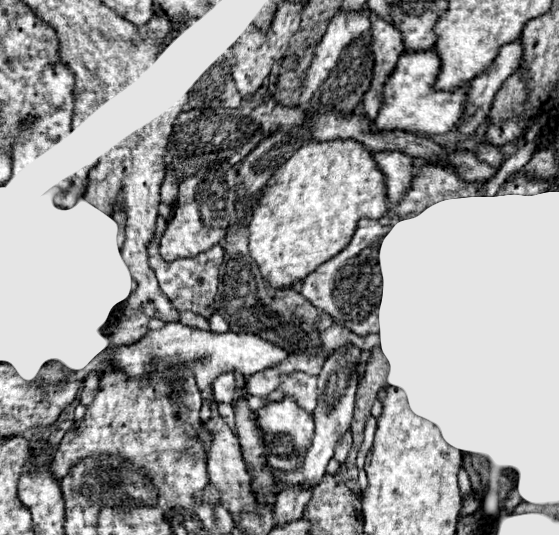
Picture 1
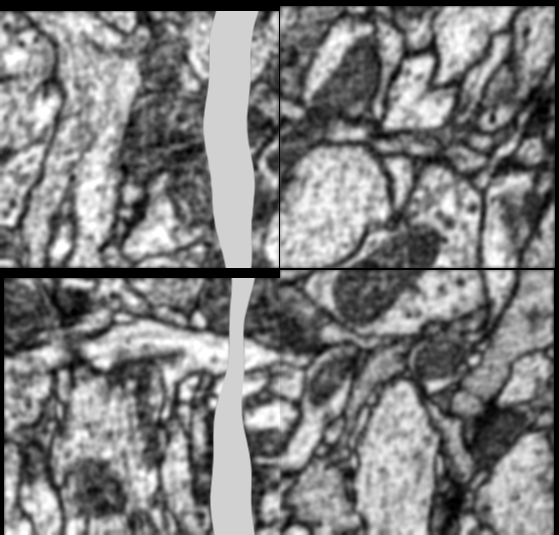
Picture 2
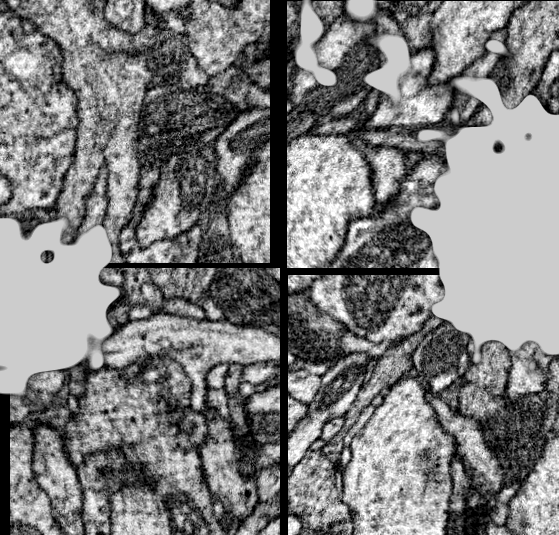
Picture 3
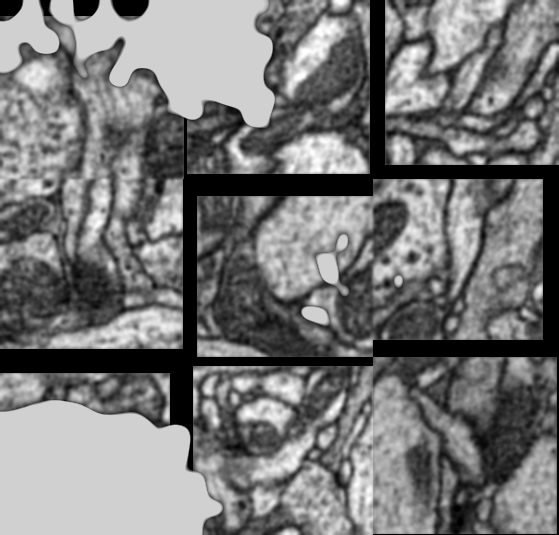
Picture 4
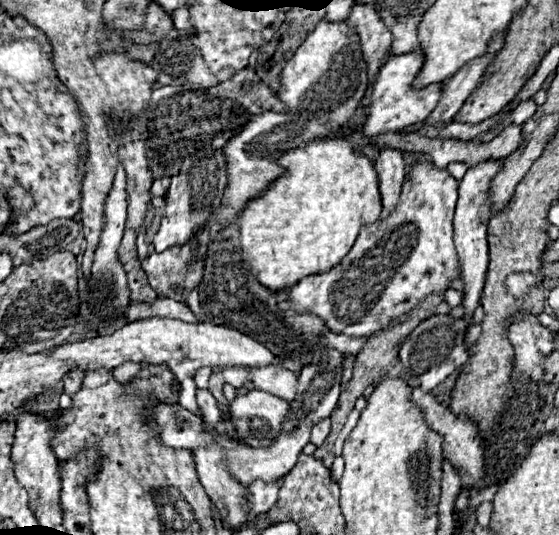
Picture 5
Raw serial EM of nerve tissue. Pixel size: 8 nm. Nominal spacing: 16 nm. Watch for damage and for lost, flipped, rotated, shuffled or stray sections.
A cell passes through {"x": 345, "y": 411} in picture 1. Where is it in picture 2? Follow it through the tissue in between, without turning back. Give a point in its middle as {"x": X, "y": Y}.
{"x": 329, "y": 380}

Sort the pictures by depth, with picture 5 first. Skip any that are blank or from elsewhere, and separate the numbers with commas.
5, 4, 3, 2, 1

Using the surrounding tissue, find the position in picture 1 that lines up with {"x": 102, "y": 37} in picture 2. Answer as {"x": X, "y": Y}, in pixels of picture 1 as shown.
{"x": 109, "y": 25}

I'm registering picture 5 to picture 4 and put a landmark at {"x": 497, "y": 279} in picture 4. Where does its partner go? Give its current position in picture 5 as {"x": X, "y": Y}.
{"x": 511, "y": 286}

